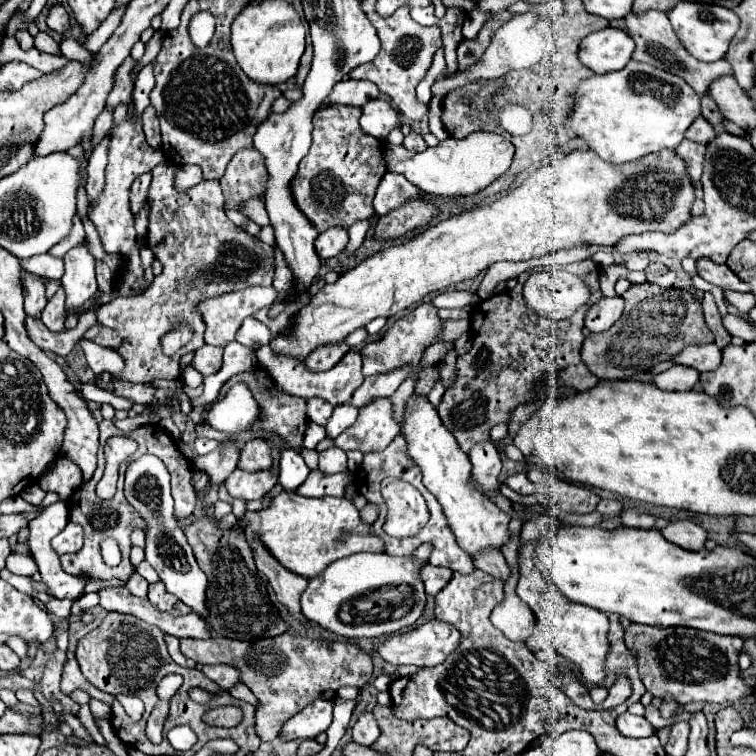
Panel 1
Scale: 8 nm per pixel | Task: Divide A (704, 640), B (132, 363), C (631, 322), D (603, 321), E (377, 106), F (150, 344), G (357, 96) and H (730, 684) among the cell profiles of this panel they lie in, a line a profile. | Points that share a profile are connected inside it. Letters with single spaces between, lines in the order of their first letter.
A H
B F
C
D
E
G

